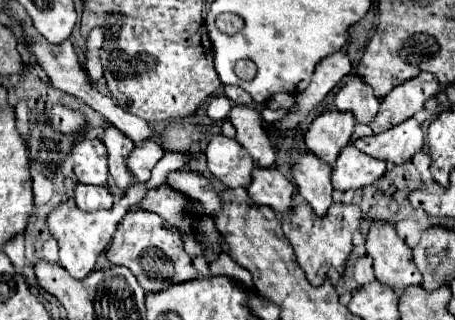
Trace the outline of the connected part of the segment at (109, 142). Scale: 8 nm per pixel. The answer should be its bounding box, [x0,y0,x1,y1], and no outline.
[101,125,135,191]

